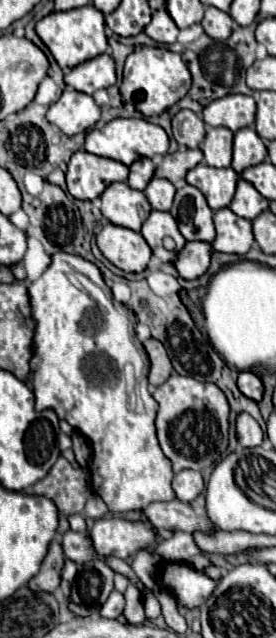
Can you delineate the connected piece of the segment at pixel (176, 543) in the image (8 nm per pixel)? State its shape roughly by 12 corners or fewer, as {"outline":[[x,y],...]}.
{"outline":[[173,531],[157,547],[161,561],[187,561],[199,555],[193,537]]}

